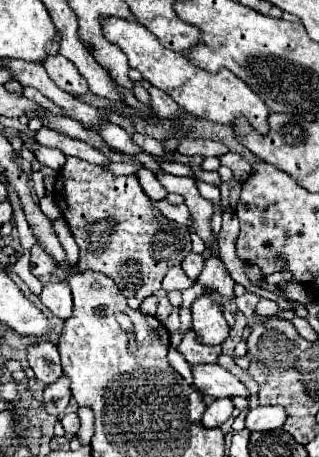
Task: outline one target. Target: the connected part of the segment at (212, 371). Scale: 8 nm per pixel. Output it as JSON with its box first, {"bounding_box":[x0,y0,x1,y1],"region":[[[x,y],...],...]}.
{"bounding_box":[193,365,249,399],"region":[[[195,365],[193,367],[195,387],[203,395],[211,397],[245,397],[249,399],[247,387],[221,365]]]}

